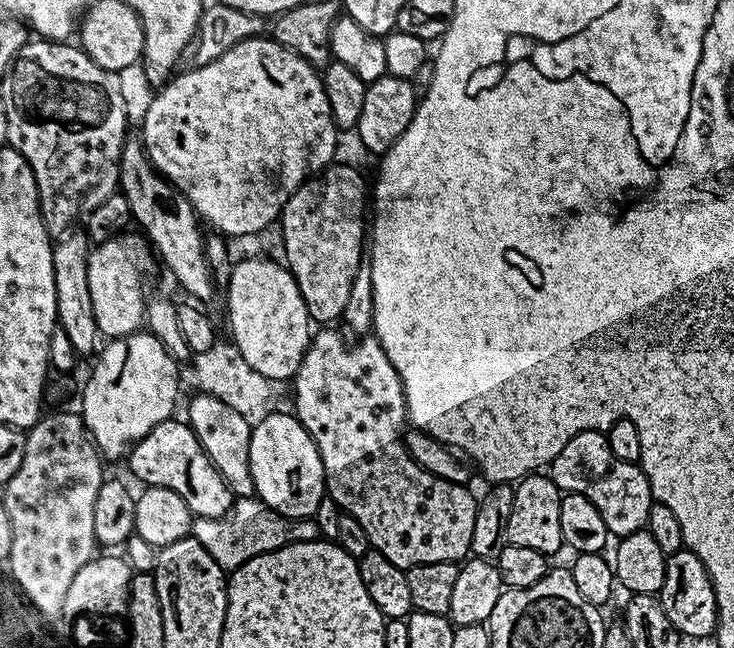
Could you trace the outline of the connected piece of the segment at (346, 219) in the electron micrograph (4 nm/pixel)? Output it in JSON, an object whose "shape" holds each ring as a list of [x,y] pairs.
{"shape":[[[333,162],[322,172],[317,172],[304,181],[286,203],[278,217],[280,232],[284,235],[284,256],[286,267],[296,280],[298,290],[306,302],[309,321],[328,326],[331,320],[339,321],[350,290],[358,274],[360,260],[366,256],[366,216],[364,220],[364,180],[356,168],[348,164]]]}

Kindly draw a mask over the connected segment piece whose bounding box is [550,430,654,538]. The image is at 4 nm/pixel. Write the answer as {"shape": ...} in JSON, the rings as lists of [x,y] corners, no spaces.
{"shape":[[[586,430],[570,438],[552,460],[550,475],[561,493],[580,492],[590,498],[590,502],[598,506],[598,514],[602,514],[602,522],[606,522],[613,537],[626,537],[649,523],[654,501],[644,469],[639,463],[631,464],[618,458],[614,450],[610,450],[610,442],[603,431]]]}

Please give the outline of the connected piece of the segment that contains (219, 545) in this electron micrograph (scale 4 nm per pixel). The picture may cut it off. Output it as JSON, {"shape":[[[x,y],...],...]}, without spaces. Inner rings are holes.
{"shape":[[[242,496],[233,503],[232,509],[218,518],[195,517],[190,533],[218,562],[218,566],[231,570],[242,566],[250,558],[263,552],[278,550],[287,544],[310,542],[321,539],[321,532],[312,518],[291,520],[278,514],[273,508],[267,508],[256,496]]]}

